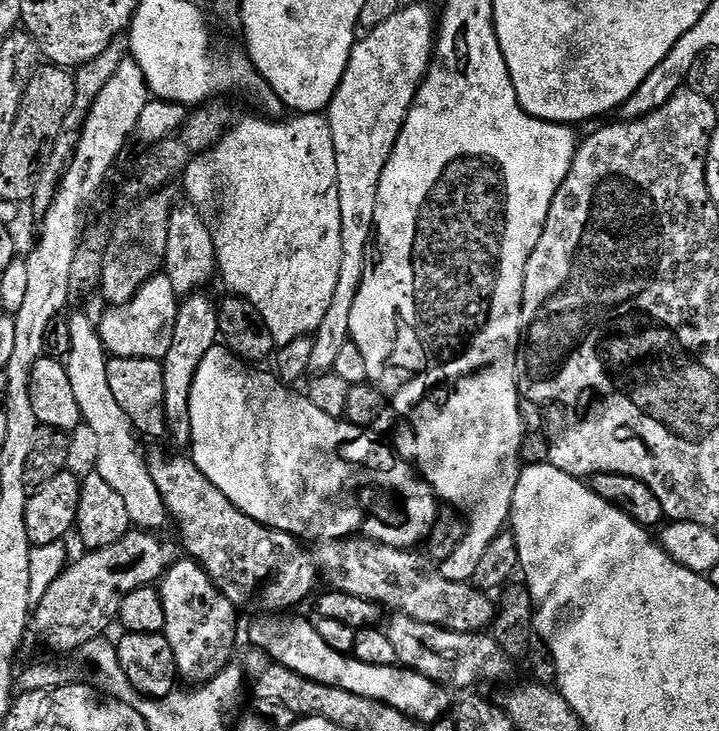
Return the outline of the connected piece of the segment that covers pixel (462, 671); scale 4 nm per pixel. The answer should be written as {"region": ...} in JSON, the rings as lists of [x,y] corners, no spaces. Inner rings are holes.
{"region":[[[392,614],[389,617],[388,624],[386,620],[386,631],[394,645],[396,664],[430,678],[435,684],[443,684],[449,690],[472,690],[475,684],[483,680],[488,684],[504,680],[514,668],[513,661],[509,660],[502,646],[498,646],[490,634],[446,630],[430,622],[418,622],[403,614]]]}

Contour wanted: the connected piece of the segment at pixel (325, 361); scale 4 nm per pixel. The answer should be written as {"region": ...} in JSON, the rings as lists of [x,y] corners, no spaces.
{"region":[[[420,4],[401,7],[382,26],[361,35],[352,47],[350,62],[342,82],[326,109],[326,123],[334,138],[334,150],[338,162],[338,206],[342,218],[342,270],[338,270],[338,287],[334,290],[334,302],[322,318],[322,326],[312,336],[312,372],[331,372],[342,346],[350,342],[350,314],[354,310],[354,298],[362,286],[366,266],[370,263],[370,245],[376,231],[378,210],[378,186],[382,182],[382,170],[390,162],[390,154],[402,134],[402,126],[408,111],[416,101],[424,75],[432,62],[432,53],[438,35],[438,20],[428,8]]]}

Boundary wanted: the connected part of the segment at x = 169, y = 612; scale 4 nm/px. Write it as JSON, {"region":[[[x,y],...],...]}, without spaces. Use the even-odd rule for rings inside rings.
{"region":[[[191,558],[177,559],[176,563],[164,573],[158,584],[162,598],[162,610],[166,610],[166,626],[163,635],[170,642],[170,650],[174,650],[176,670],[181,681],[189,680],[189,685],[199,686],[233,663],[232,651],[236,648],[236,616],[238,610],[218,590],[216,583],[210,578],[201,564]]]}

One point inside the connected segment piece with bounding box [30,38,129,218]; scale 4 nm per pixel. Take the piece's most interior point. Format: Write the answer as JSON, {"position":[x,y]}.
{"position":[90,79]}

